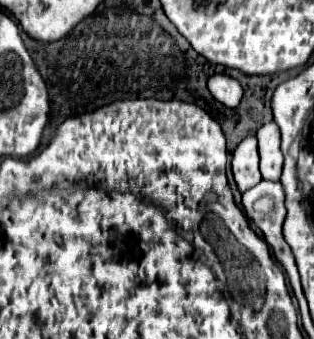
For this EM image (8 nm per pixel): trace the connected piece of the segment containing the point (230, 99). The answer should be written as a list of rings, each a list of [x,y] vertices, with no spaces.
[[[215,73],[213,77],[209,77],[207,85],[211,95],[225,107],[237,107],[243,97],[243,87],[239,85],[239,81],[225,73]]]

